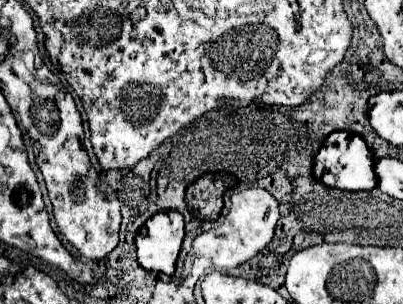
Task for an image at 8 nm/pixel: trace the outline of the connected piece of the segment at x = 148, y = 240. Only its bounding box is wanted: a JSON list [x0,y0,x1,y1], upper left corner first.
[137,210,185,274]

